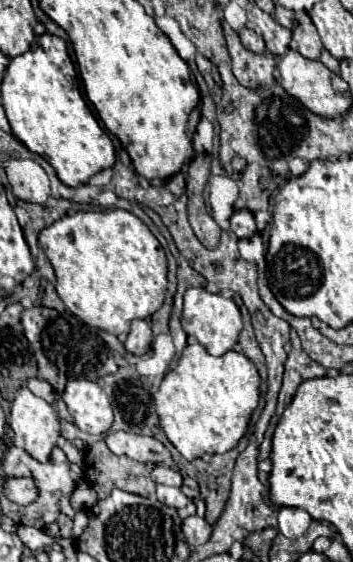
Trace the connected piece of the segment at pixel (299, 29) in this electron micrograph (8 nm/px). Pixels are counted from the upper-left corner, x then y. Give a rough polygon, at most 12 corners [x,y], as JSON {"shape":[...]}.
{"shape":[[298,24],[292,40],[308,60],[318,60],[322,52],[314,24]]}

